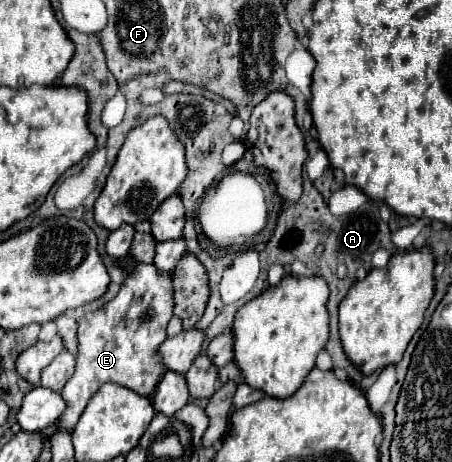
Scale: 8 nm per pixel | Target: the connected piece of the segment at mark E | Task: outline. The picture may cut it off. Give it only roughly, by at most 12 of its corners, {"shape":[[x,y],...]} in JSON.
{"shape":[[138,264],[80,320],[60,430],[106,382],[146,398],[174,316],[170,274]]}

